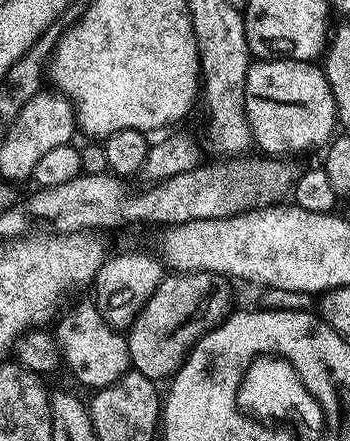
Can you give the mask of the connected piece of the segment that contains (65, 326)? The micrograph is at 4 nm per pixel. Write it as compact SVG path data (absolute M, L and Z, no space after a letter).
M85 305L60 321L56 322L55 328L57 344L61 346L64 364L67 369L69 365L75 380L90 385L90 390L96 391L113 385L124 373L130 372L133 360L129 342L118 330L106 325L100 308Z

